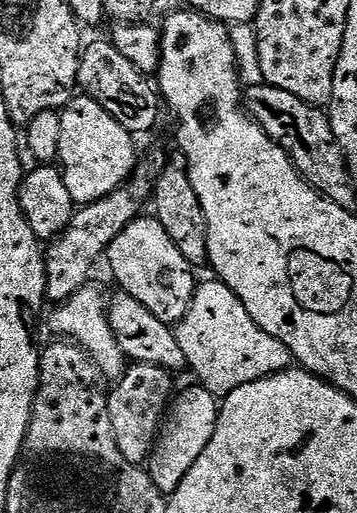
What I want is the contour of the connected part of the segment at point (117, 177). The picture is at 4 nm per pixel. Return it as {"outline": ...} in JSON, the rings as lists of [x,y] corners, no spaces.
{"outline":[[[73,96],[59,114],[62,119],[62,147],[58,165],[64,174],[66,191],[70,191],[70,199],[77,206],[89,205],[113,193],[136,168],[138,154],[132,142],[133,134],[93,97]]]}

